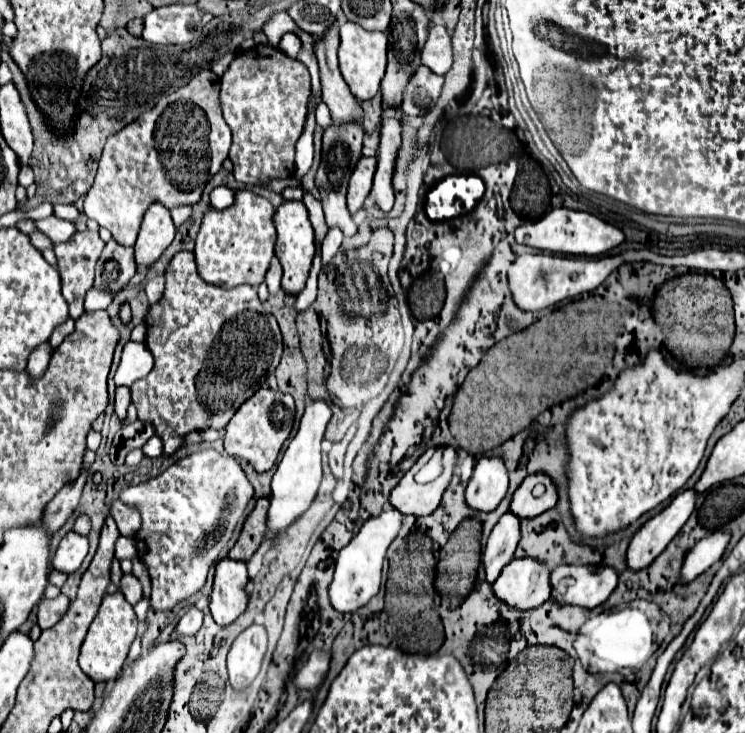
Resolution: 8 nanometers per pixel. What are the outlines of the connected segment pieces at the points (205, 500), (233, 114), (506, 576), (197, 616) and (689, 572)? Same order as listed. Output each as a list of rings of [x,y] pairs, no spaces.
[[[215,449],[195,451],[175,461],[169,469],[165,469],[165,473],[141,481],[137,485],[131,483],[121,489],[119,499],[125,505],[137,509],[141,515],[141,527],[135,533],[135,547],[139,559],[145,563],[151,577],[151,585],[153,585],[151,605],[155,611],[171,611],[177,603],[185,601],[187,597],[203,589],[209,567],[219,561],[219,553],[231,539],[231,533],[239,517],[243,515],[247,503],[251,501],[251,497],[253,497],[253,487],[245,477],[239,461]]]
[[[255,45],[235,57],[221,77],[221,105],[223,117],[233,133],[229,159],[233,161],[233,175],[237,181],[257,185],[259,181],[267,181],[271,177],[291,177],[295,173],[295,143],[303,131],[309,95],[311,83],[307,67],[301,61],[287,57],[283,51],[271,45]]]
[[[511,559],[493,583],[493,593],[511,607],[531,609],[549,599],[549,575],[541,559]]]
[[[193,607],[179,619],[175,633],[177,635],[195,635],[201,629],[201,621],[203,621],[203,613]]]
[[[721,531],[703,537],[685,557],[685,563],[681,569],[681,581],[689,583],[691,579],[695,579],[703,571],[707,571],[713,563],[717,563],[721,559],[727,543],[729,543],[729,535],[721,533]]]

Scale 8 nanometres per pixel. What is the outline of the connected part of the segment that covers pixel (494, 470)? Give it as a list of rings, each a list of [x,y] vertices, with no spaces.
[[[501,455],[479,457],[465,499],[471,509],[493,511],[509,489],[509,473]]]

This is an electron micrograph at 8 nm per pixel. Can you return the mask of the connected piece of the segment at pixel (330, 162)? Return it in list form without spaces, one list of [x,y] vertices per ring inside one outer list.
[[[349,123],[349,125],[331,125],[323,133],[323,159],[321,167],[315,177],[315,185],[321,191],[321,203],[325,211],[325,221],[327,227],[339,227],[345,237],[353,237],[357,233],[357,225],[351,219],[351,213],[345,203],[345,193],[347,193],[347,183],[349,177],[355,169],[355,163],[361,157],[361,143],[363,143],[363,127],[359,123]]]

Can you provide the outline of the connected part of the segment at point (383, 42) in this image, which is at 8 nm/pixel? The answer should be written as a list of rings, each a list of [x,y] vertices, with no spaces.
[[[351,21],[341,23],[339,27],[341,33],[341,45],[339,45],[339,67],[343,73],[343,79],[347,81],[351,93],[359,99],[371,99],[379,91],[379,83],[385,75],[385,65],[387,65],[387,43],[389,37],[387,33],[381,31],[365,31],[363,27],[357,27]]]

